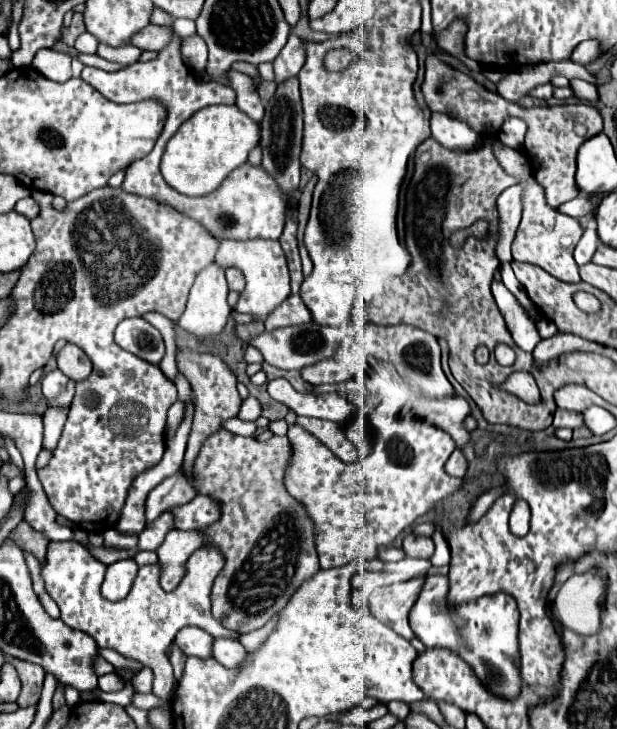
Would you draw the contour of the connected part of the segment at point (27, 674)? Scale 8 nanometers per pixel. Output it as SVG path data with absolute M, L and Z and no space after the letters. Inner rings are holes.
M7 657L7 661L15 667L15 671L19 673L19 679L23 683L23 691L21 691L21 695L17 699L19 707L37 705L37 701L41 697L43 679L45 679L43 667L39 667L37 663L27 663L23 659L15 659L15 657Z

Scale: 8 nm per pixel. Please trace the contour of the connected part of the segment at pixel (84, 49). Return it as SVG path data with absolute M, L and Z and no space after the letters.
M83 33L83 35L79 35L79 39L75 41L75 49L79 51L79 53L97 53L97 39L91 35L91 33Z

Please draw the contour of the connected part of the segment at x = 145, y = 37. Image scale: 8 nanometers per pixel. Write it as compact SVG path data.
M147 25L143 31L139 31L139 33L131 39L131 45L141 47L143 51L161 51L171 39L173 39L171 27Z

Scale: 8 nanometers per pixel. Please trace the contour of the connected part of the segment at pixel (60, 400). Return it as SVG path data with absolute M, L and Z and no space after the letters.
M71 381L71 383L69 383L69 387L65 387L65 389L59 393L59 397L57 397L57 399L53 399L53 401L47 401L47 407L51 407L51 405L63 405L63 407L71 405L73 393L75 393L75 383Z

